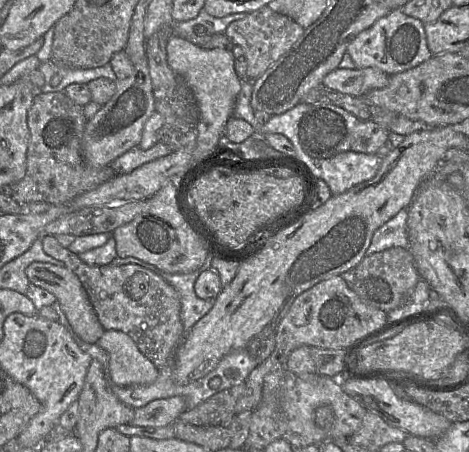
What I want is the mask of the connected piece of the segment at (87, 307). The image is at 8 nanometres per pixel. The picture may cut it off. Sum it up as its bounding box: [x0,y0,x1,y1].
[26,262,105,344]

